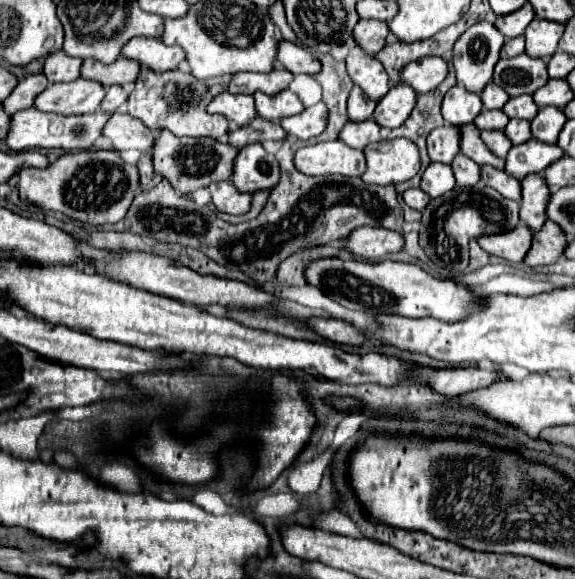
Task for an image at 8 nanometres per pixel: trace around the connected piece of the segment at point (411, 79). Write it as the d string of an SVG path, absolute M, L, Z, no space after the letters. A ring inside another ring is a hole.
M424 56L416 62L408 62L400 70L400 80L414 88L416 94L434 90L448 74L448 66L438 56Z

